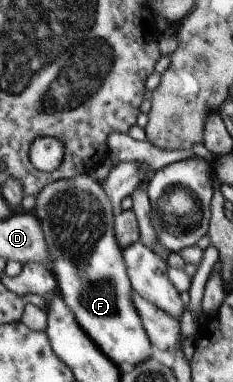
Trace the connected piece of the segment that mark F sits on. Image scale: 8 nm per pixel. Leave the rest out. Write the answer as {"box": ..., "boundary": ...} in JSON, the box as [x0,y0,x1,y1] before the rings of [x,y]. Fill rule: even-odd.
{"box":[32,173,153,366],"boundary":[[[89,173],[74,174],[47,183],[35,195],[32,214],[39,221],[56,280],[56,293],[71,311],[76,323],[94,345],[118,366],[122,361],[136,365],[143,362],[153,350],[142,323],[132,303],[132,286],[126,273],[121,247],[117,244],[114,230],[112,206],[106,192]]]}

